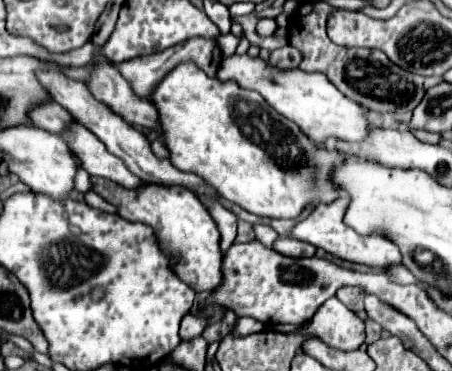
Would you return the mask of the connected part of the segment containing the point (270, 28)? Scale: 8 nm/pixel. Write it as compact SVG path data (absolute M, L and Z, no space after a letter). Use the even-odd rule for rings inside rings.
M262 18L262 20L258 20L258 26L256 26L256 34L258 36L272 36L274 30L276 30L274 18Z

